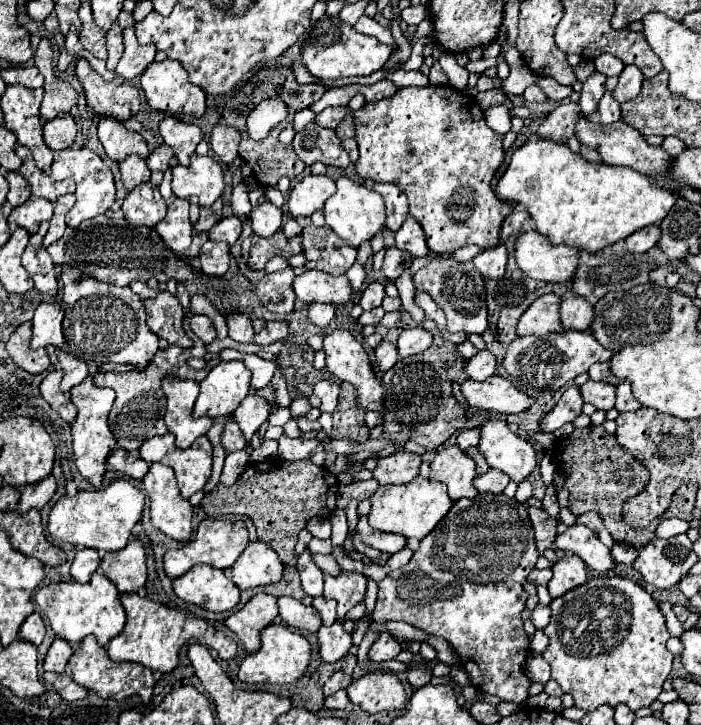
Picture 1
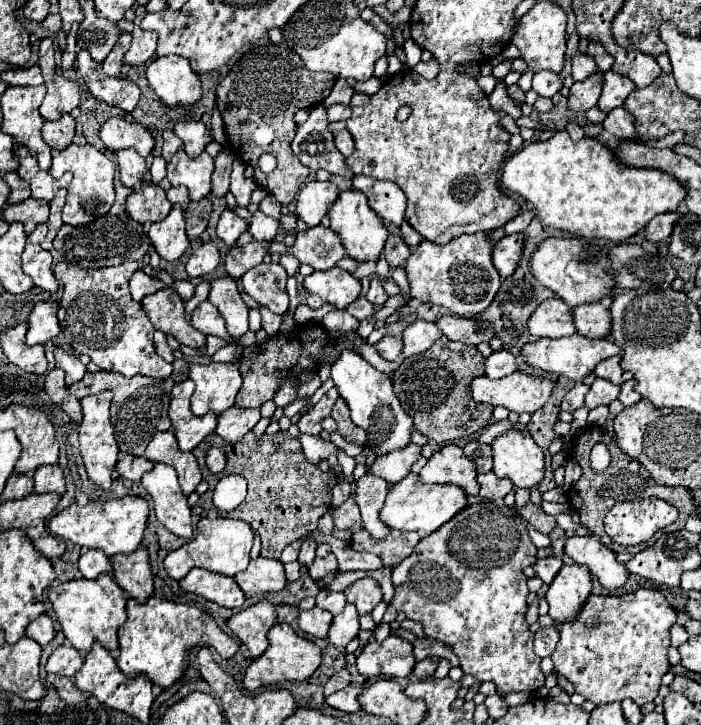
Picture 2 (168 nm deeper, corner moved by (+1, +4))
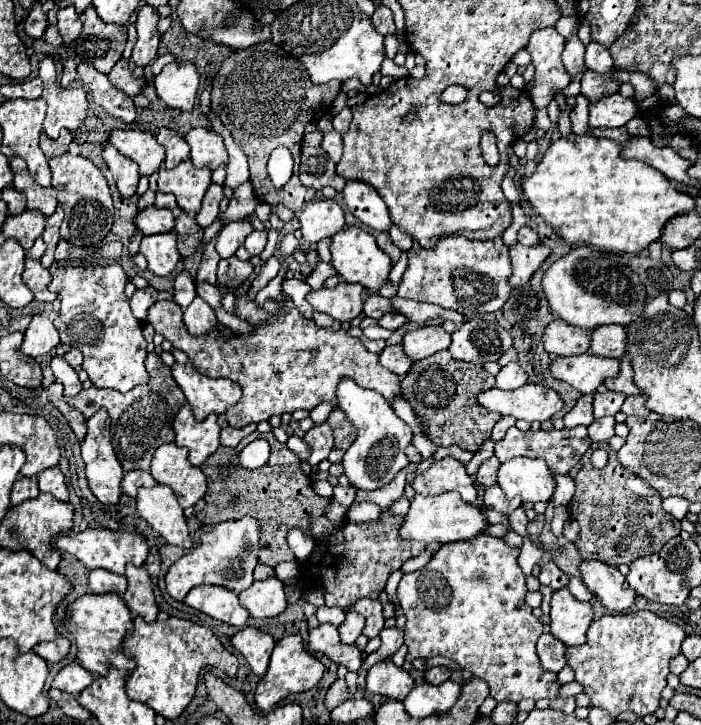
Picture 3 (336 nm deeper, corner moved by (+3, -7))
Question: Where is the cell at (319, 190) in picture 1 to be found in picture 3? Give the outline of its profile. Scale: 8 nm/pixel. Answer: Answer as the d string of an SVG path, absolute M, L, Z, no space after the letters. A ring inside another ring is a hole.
M334 199L312 201L298 213L298 221L306 243L318 243L324 237L332 237L346 225L344 211Z

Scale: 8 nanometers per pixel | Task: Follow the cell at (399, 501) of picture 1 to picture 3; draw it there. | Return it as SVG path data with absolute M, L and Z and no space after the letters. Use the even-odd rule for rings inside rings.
M452 491L452 493L442 493L436 497L424 497L424 495L414 495L410 501L410 509L404 515L402 527L398 529L402 539L406 541L422 541L422 543L452 543L452 541L462 541L462 539L472 539L474 535L482 533L486 525L486 517L480 513L476 505L464 503L462 497Z

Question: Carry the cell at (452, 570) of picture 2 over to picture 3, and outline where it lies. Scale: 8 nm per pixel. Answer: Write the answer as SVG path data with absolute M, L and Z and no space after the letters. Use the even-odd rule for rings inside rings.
M480 533L474 539L446 543L442 545L432 559L418 571L402 577L398 585L398 599L406 615L404 645L408 647L406 661L416 657L448 657L456 661L462 669L474 673L488 683L490 695L500 701L518 703L522 699L556 699L560 685L556 683L556 673L542 671L536 641L542 635L542 623L532 615L532 609L526 605L526 577L518 565L518 547L510 547L502 537L492 537Z

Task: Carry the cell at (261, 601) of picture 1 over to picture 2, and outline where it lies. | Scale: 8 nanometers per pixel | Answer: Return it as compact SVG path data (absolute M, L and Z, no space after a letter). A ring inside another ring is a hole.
M258 602L228 620L228 628L248 646L252 658L260 658L268 648L268 630L276 624L276 610L270 602Z

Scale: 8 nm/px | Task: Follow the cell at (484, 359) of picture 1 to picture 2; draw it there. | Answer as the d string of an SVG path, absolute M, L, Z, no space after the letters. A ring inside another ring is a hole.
M508 350L494 352L490 358L486 358L486 376L488 378L504 378L516 370L518 370L516 356L510 354Z

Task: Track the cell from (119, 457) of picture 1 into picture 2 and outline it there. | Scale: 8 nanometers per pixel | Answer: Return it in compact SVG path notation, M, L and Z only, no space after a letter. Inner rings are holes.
M120 454L120 460L116 464L116 472L126 480L140 480L144 472L148 472L154 464L146 458L136 458L132 454Z

